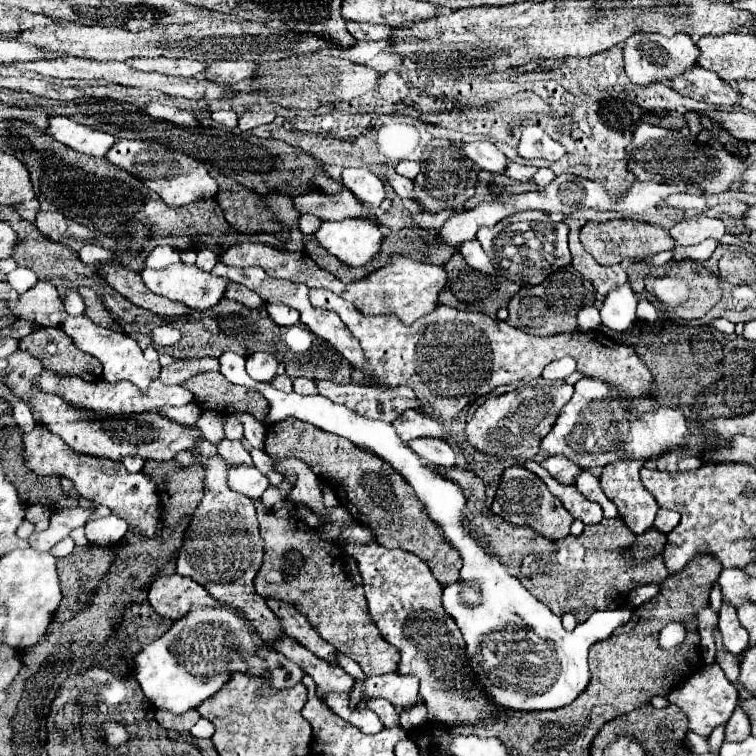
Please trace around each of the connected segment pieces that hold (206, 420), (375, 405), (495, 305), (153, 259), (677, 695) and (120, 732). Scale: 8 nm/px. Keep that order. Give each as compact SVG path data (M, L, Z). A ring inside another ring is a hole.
M204 410L202 416L200 416L200 420L196 422L196 426L200 426L200 430L204 430L204 438L210 440L212 444L218 444L224 438L224 432L222 432L224 416L222 414Z
M316 380L316 388L322 396L348 404L348 408L370 414L372 418L394 422L404 410L418 408L418 400L414 392L406 386L396 388L376 388L376 386L360 386L360 384L334 384L330 380Z
M454 254L446 262L444 268L446 268L448 280L446 280L446 286L442 288L442 292L438 294L438 300L440 300L440 304L448 304L458 310L476 310L476 312L482 312L490 318L496 318L496 310L506 308L512 294L516 294L520 290L520 286L516 282L506 280L504 276L488 276L488 274L472 270L466 264L466 260L462 258L462 254Z
M156 246L144 260L146 268L166 268L174 262L180 262L178 250L170 248L170 246Z
M712 664L712 666L706 666L704 670L688 676L678 688L674 688L668 694L668 700L672 704L680 706L686 712L690 730L694 730L694 732L698 732L702 736L708 736L718 724L726 724L728 722L728 718L732 716L734 706L738 702L738 692L728 682L728 678L724 676L722 668L718 664Z
M108 720L102 724L102 738L106 742L106 746L110 748L118 748L122 744L128 742L128 730L126 726L122 726L120 722L114 722L114 720Z

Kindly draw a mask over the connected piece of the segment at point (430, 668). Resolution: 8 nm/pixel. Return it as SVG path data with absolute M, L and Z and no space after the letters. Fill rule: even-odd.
M370 542L368 546L340 544L344 552L358 562L376 628L384 640L400 652L398 674L410 674L420 680L420 698L428 708L428 720L448 726L480 726L496 718L500 706L496 706L480 688L466 656L462 632L454 618L444 612L442 584L432 576L428 564L406 550L390 550L376 542Z

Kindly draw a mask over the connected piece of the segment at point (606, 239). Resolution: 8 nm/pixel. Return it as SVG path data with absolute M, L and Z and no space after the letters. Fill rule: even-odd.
M606 220L606 222L586 222L580 230L582 246L594 256L594 260L602 266L614 266L622 260L642 260L650 254L666 252L674 248L674 240L666 230L656 224L648 224L642 220Z

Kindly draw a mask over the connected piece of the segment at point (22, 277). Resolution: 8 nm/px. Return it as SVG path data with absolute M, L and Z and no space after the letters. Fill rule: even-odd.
M18 266L16 270L12 270L12 272L8 274L8 284L10 284L16 292L22 292L22 290L26 290L26 288L32 288L34 282L38 282L38 276L36 276L32 270L22 268L22 266Z

